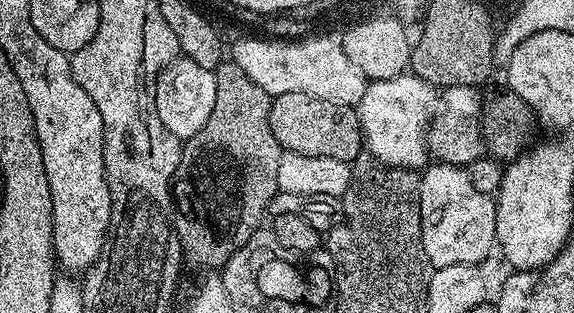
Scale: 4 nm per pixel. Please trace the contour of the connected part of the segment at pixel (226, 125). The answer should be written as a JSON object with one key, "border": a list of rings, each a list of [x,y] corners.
{"border":[[[231,61],[221,63],[216,68],[215,73],[216,92],[214,93],[214,109],[210,112],[210,118],[206,120],[206,125],[202,125],[202,129],[198,129],[198,133],[194,133],[194,137],[190,137],[183,144],[180,153],[180,164],[170,186],[172,188],[172,198],[176,214],[176,232],[180,238],[183,258],[187,262],[189,259],[196,267],[216,267],[216,269],[220,269],[223,268],[224,263],[235,251],[239,251],[241,247],[249,246],[253,242],[254,236],[252,234],[259,229],[260,222],[266,219],[266,212],[270,201],[280,191],[280,186],[278,185],[278,161],[282,152],[278,141],[274,141],[274,133],[270,133],[270,105],[272,104],[273,96],[268,95],[262,89],[258,89],[258,85],[254,85],[254,81],[250,81],[250,77],[246,77],[246,73],[242,73],[242,69],[238,69],[238,65]]]}

